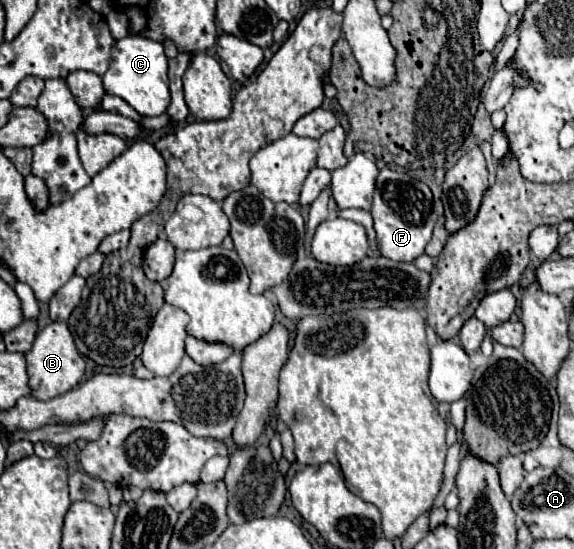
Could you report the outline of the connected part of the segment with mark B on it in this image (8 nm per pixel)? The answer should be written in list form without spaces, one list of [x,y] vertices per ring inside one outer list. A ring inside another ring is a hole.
[[[49,323],[41,333],[37,333],[35,343],[31,351],[25,355],[25,359],[27,359],[31,397],[39,401],[49,401],[53,397],[67,393],[81,381],[85,373],[85,361],[73,343],[73,337],[69,335],[67,323]]]

